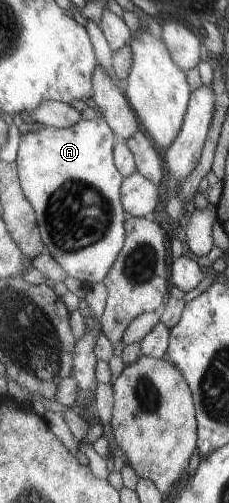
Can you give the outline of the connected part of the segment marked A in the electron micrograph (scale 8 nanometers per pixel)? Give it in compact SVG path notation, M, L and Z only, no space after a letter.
M99 114L96 119L80 120L76 125L69 128L34 125L28 132L20 136L20 144L16 157L16 162L18 162L19 165L19 176L25 194L35 207L44 243L46 244L48 251L63 265L63 268L68 272L69 277L79 279L82 285L84 283L86 283L86 285L92 285L92 283L98 283L98 281L104 282L107 275L110 273L112 266L115 265L116 259L119 258L120 252L123 250L124 244L127 241L126 223L129 216L123 204L123 192L121 191L125 177L115 162L115 146L117 144L118 138L115 135L115 131L110 127L110 124L106 119Z

